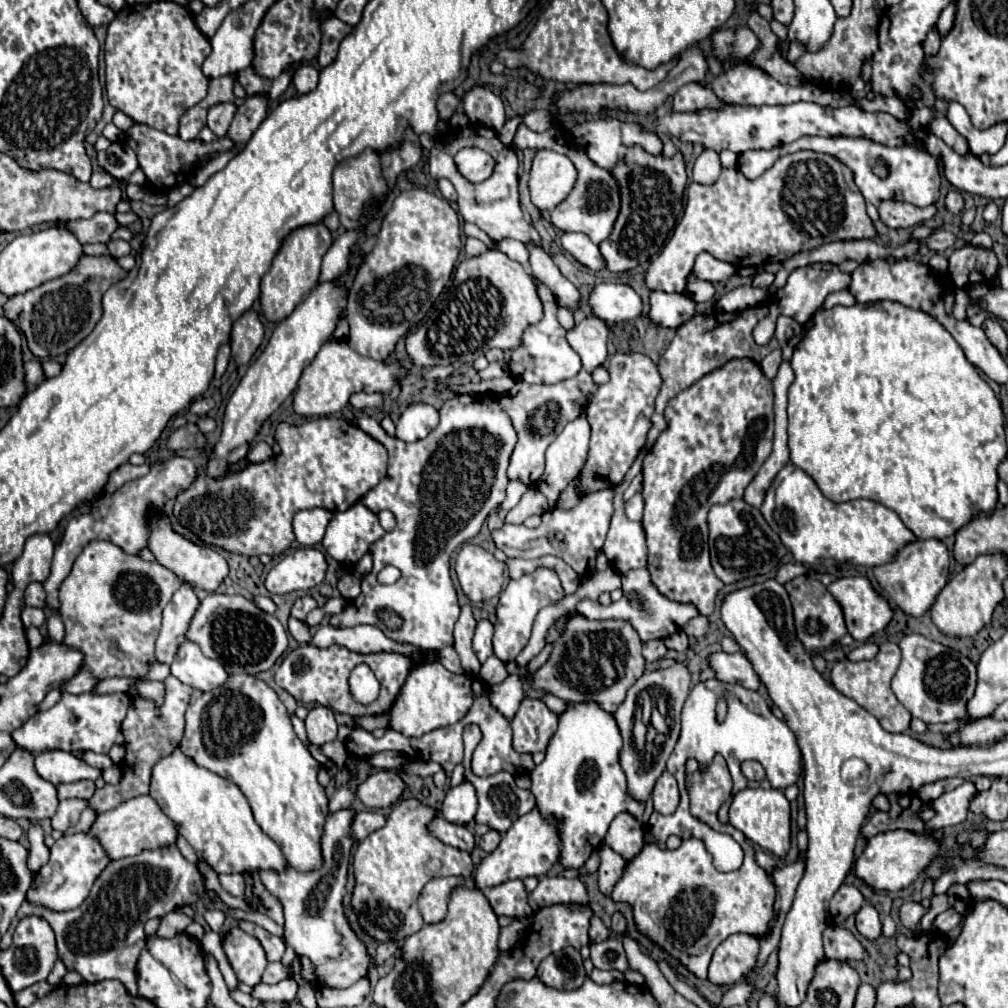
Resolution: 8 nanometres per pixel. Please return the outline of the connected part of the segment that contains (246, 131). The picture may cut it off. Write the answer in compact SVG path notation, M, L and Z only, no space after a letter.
M263 94L247 96L247 100L237 108L237 114L233 118L227 136L235 144L245 144L257 130L257 126L265 120L265 116L267 116L267 96Z

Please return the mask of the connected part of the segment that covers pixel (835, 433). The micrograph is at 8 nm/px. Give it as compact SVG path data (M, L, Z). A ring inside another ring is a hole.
M877 302L871 306L855 304L855 306L833 306L831 310L821 310L813 316L815 326L807 330L803 340L793 352L791 366L795 370L795 380L789 386L789 450L791 462L807 472L819 486L819 490L833 502L849 502L857 498L879 500L879 504L891 508L899 514L903 524L919 538L919 540L945 540L953 536L959 528L971 522L977 514L991 514L997 506L997 466L1007 456L1005 430L1003 430L1003 410L995 396L995 392L987 386L987 382L977 374L975 366L965 358L961 346L953 340L953 336L927 312L913 310L897 302Z

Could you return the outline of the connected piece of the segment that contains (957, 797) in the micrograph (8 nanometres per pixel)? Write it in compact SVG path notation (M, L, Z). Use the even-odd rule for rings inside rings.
M967 780L965 784L957 786L955 790L939 796L939 800L933 802L937 816L927 822L927 830L941 830L945 826L953 826L953 824L963 822L975 794L977 794L977 790L975 790L973 782Z

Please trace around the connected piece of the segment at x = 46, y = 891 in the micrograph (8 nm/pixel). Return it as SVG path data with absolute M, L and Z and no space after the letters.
M73 834L59 838L51 846L51 858L41 870L35 874L33 886L27 892L27 900L37 906L45 906L53 912L65 912L73 910L87 898L95 878L101 874L101 870L109 864L109 858L103 850L103 846L97 842L97 838L85 834Z

